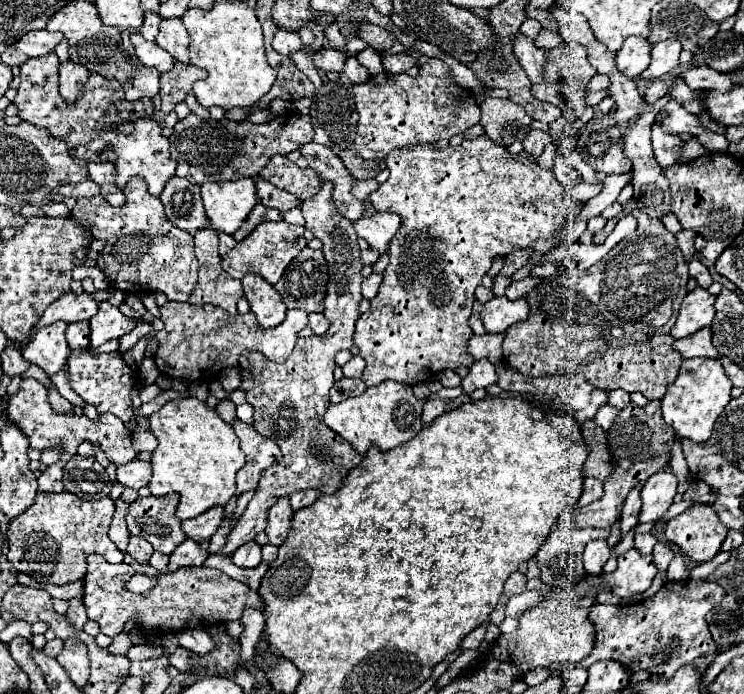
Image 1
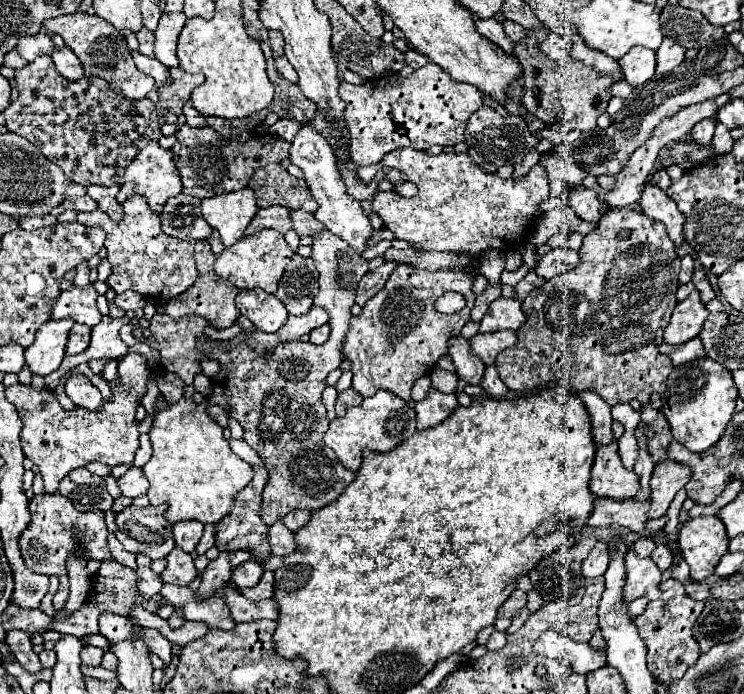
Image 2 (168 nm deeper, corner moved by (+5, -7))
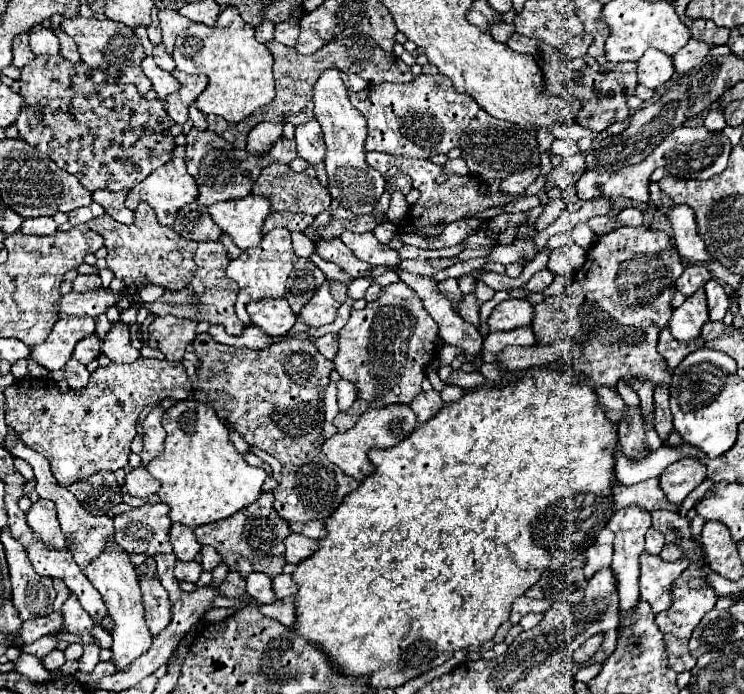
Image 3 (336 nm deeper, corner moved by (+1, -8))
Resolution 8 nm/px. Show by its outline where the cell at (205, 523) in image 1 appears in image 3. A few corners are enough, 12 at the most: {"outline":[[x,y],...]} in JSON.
{"outline":[[172,524],[170,544],[178,560],[194,560],[200,544],[194,530]]}

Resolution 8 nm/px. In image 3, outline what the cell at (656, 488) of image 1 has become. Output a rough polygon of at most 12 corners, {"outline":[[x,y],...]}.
{"outline":[[682,458],[660,474],[670,502],[682,500],[706,478],[698,458]]}

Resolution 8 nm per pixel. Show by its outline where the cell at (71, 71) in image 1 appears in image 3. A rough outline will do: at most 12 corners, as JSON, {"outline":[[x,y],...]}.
{"outline":[[54,30],[60,40],[60,54],[68,62],[80,62],[80,54],[68,34]]}

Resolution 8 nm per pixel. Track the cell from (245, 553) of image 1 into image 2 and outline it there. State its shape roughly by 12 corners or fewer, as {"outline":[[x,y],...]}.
{"outline":[[246,561],[232,571],[238,589],[254,587],[264,569],[258,561]]}

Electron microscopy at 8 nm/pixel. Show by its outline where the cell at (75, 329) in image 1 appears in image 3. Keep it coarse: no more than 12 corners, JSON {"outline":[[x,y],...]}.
{"outline":[[96,334],[78,342],[72,358],[86,366],[100,354]]}

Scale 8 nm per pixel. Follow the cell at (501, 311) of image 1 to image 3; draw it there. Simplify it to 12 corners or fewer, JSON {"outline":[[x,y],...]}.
{"outline":[[504,300],[492,310],[490,332],[528,326],[534,306]]}

